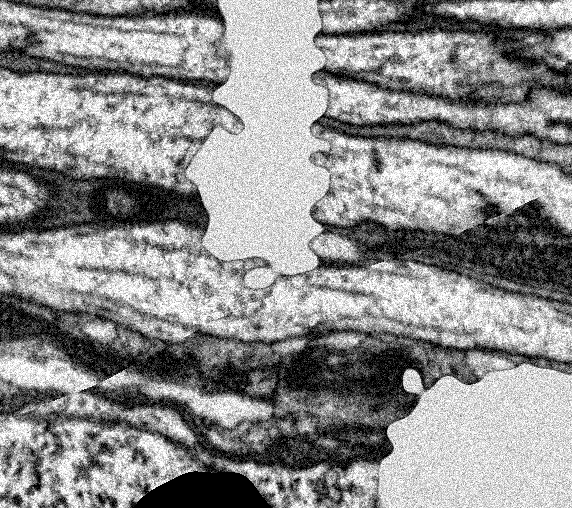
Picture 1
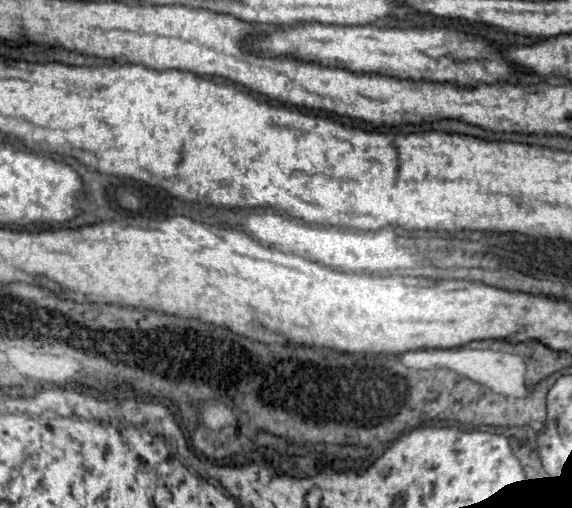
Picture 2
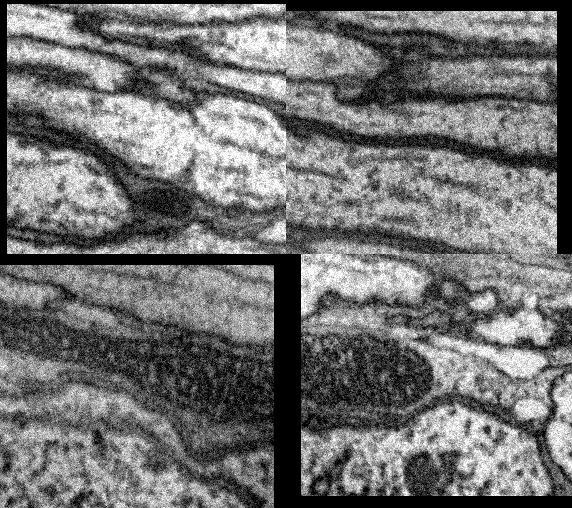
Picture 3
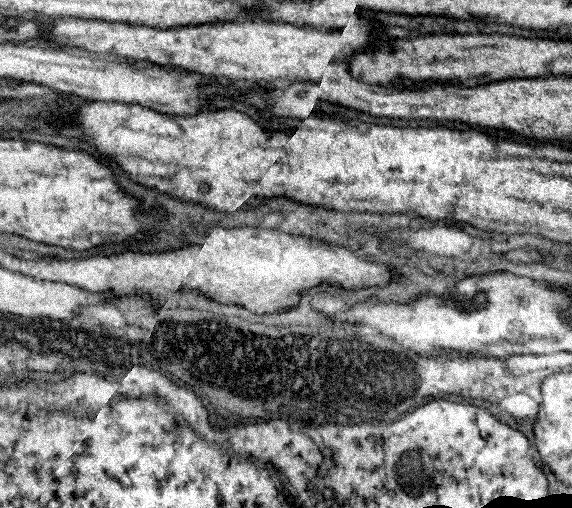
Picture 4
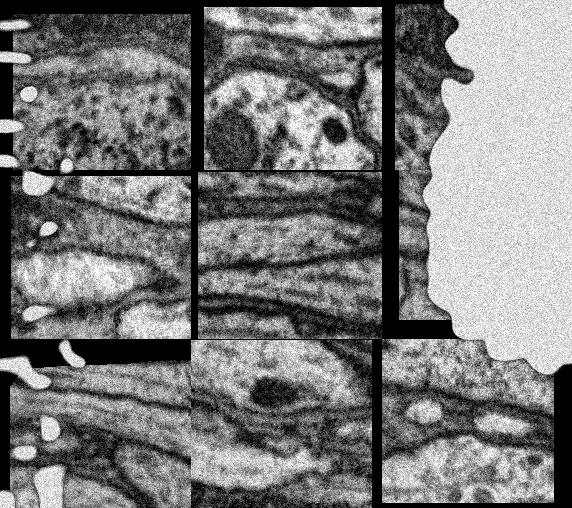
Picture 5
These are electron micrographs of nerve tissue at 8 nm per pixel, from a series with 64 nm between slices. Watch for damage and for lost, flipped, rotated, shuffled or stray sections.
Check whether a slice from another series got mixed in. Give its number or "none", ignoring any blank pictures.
none

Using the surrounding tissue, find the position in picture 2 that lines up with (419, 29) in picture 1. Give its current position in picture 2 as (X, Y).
(437, 25)

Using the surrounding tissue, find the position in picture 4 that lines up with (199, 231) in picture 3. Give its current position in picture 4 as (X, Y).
(186, 239)

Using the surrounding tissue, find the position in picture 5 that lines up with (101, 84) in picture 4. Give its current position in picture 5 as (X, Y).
(118, 422)

